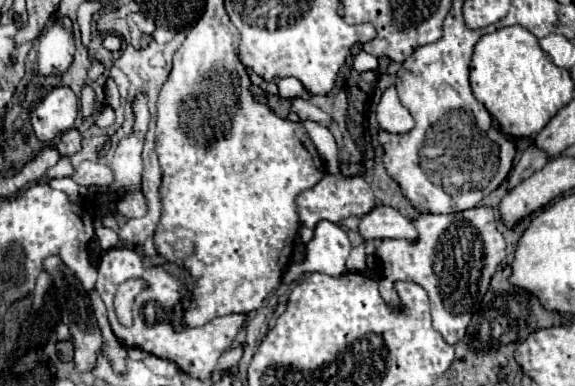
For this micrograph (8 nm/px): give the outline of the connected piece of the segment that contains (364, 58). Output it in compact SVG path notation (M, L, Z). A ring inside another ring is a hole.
M360 50L356 56L354 56L354 70L358 70L358 72L366 72L366 70L376 70L378 68L378 58L376 56L372 56L372 54L368 54L368 52L364 52L364 50Z

